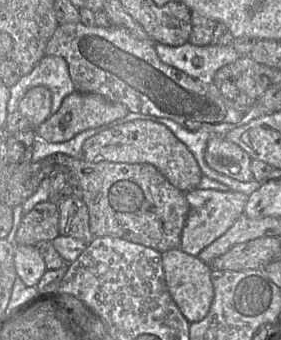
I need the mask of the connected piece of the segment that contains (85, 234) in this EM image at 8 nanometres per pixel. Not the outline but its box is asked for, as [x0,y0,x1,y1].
[58,195,95,244]

